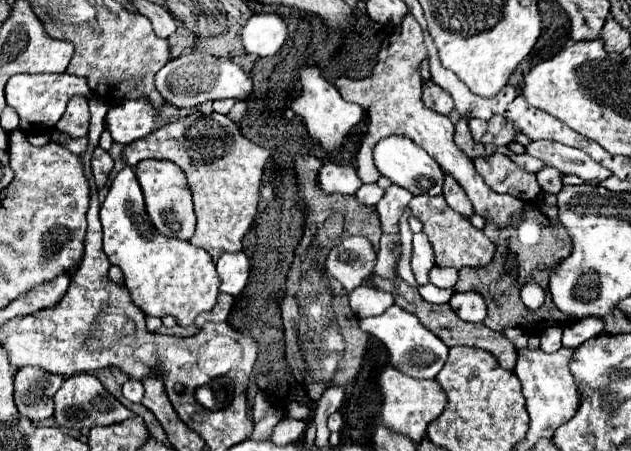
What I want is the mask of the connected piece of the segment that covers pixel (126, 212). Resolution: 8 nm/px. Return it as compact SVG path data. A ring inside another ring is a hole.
M125 166L109 186L105 202L101 204L101 224L103 252L111 264L121 268L133 302L147 316L173 316L179 326L191 326L199 314L213 310L221 278L211 256L187 240L163 236L153 228L131 166Z

